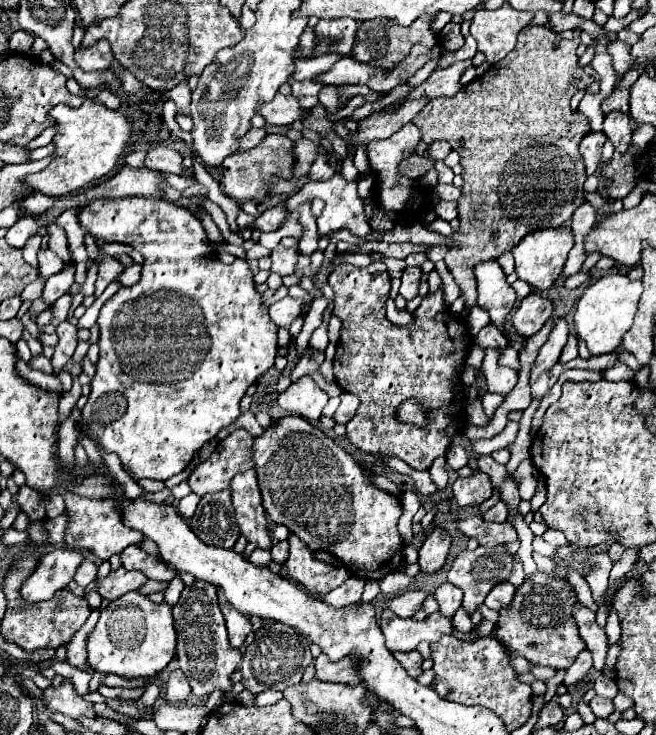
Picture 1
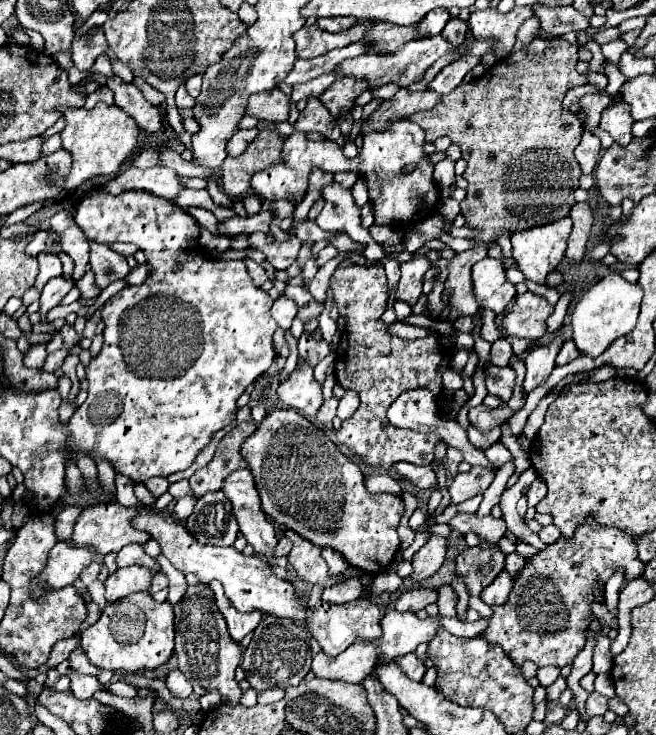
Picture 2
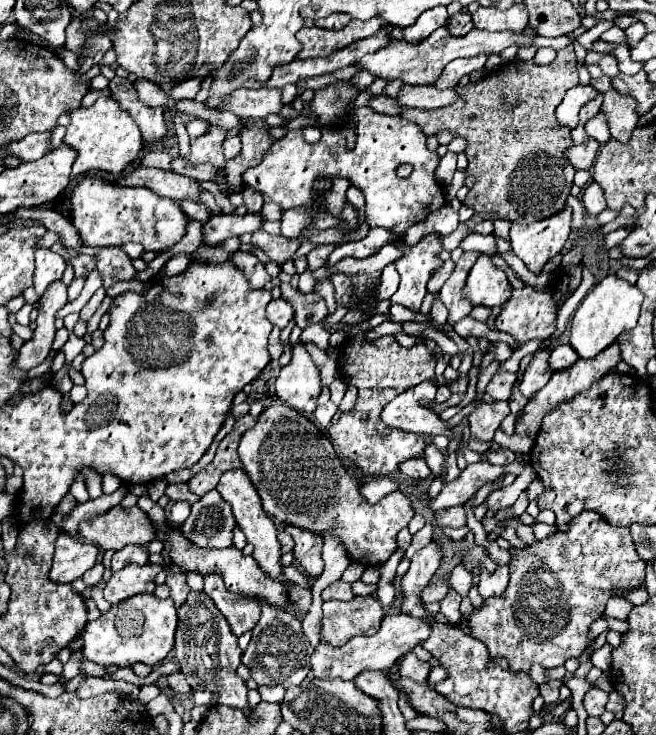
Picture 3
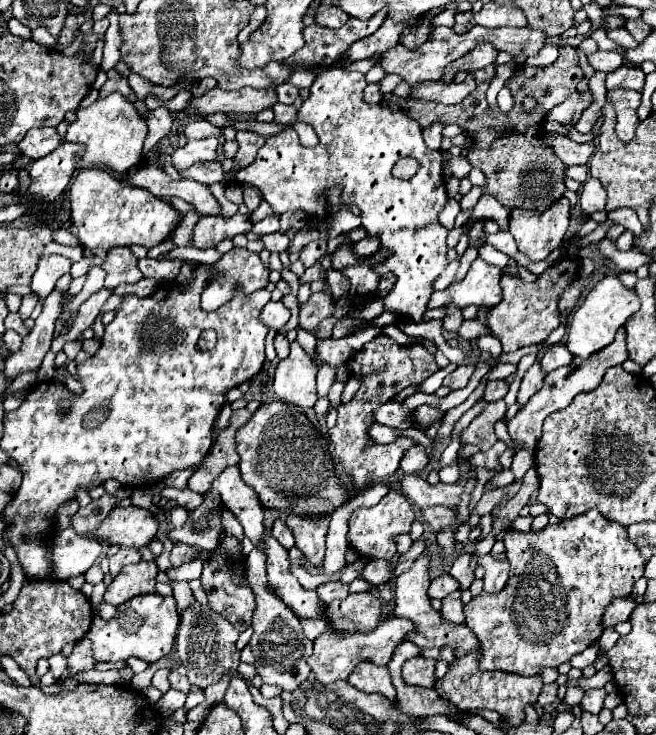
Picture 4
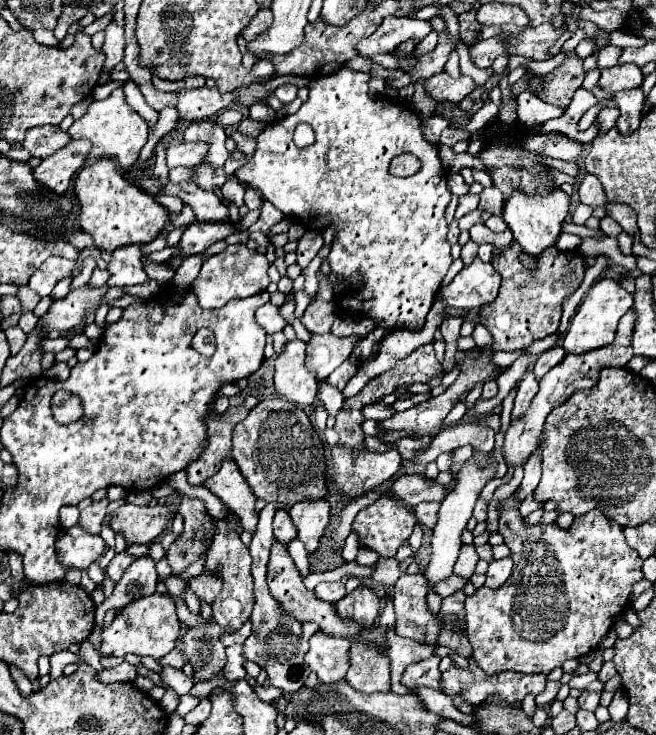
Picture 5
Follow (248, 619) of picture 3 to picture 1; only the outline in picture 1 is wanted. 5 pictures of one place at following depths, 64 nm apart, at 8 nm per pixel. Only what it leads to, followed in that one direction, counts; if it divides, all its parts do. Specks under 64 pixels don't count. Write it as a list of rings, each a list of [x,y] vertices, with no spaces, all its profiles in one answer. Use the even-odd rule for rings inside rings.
[[[218,588],[218,602],[220,602],[220,610],[226,618],[228,640],[232,644],[232,648],[240,648],[244,638],[252,632],[252,622],[248,616],[236,612],[236,608],[232,608],[232,604],[228,604],[228,600],[224,598],[224,592],[220,592],[220,588]]]

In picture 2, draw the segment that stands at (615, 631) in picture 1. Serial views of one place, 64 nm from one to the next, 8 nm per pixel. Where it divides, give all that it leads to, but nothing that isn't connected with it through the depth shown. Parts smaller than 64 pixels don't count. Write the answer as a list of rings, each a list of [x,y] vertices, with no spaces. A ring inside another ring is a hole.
[[[616,574],[614,578],[610,578],[610,582],[606,582],[604,588],[605,604],[610,613],[618,613],[617,604],[622,584],[624,584],[624,580],[622,580],[622,574]]]

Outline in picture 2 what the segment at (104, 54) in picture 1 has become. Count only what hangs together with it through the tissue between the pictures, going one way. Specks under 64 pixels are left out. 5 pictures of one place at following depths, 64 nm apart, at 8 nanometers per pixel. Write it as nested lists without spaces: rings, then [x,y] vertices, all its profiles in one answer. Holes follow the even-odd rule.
[[[96,26],[94,28],[94,34],[86,34],[86,36],[80,36],[80,34],[74,34],[74,40],[72,40],[72,60],[74,60],[74,66],[78,70],[90,70],[94,60],[106,52],[106,38],[104,38],[104,32],[100,32],[100,28]]]

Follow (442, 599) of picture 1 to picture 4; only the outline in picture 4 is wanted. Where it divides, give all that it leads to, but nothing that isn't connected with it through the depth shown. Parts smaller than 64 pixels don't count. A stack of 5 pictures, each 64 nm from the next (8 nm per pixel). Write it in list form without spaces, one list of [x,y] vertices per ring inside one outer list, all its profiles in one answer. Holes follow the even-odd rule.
[[[456,590],[456,592],[452,592],[452,594],[448,594],[444,600],[442,600],[442,610],[440,610],[440,614],[442,614],[442,618],[444,620],[448,620],[448,622],[452,622],[452,624],[464,624],[464,612],[462,612],[462,600],[460,600],[460,590]]]

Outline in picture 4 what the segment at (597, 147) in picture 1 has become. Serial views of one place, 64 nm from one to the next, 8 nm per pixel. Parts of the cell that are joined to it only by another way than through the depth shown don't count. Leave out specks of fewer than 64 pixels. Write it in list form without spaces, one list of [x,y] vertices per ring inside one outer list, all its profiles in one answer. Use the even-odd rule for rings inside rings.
[[[546,132],[544,140],[550,142],[550,148],[554,148],[554,154],[564,162],[564,164],[586,164],[588,158],[592,156],[594,144],[578,144],[570,140],[566,134],[556,134],[556,132]]]

